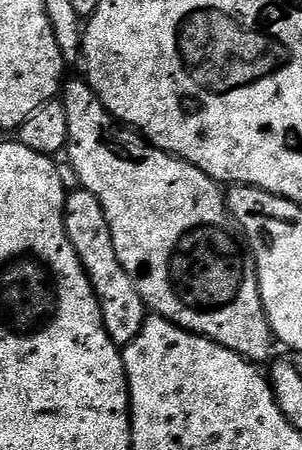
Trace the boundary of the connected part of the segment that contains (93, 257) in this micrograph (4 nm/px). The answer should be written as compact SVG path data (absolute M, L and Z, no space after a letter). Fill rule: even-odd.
M83 190L75 191L69 191L64 198L66 234L86 270L96 296L100 299L106 334L110 334L110 338L117 346L132 344L134 338L138 338L146 319L144 300L138 294L130 274L126 274L122 262L118 262L118 254L114 250L114 242L110 234L110 226L106 222L106 210L102 210L102 202L98 202L94 194Z

